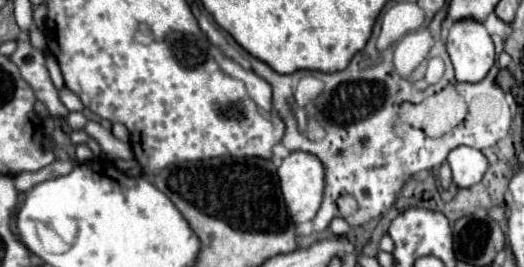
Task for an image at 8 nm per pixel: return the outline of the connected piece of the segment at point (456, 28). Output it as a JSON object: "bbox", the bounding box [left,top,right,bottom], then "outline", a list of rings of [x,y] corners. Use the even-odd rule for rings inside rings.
{"bbox":[447,18,495,82],"outline":[[[473,18],[453,22],[447,36],[447,52],[459,82],[483,80],[495,62],[493,40],[487,28]]]}

